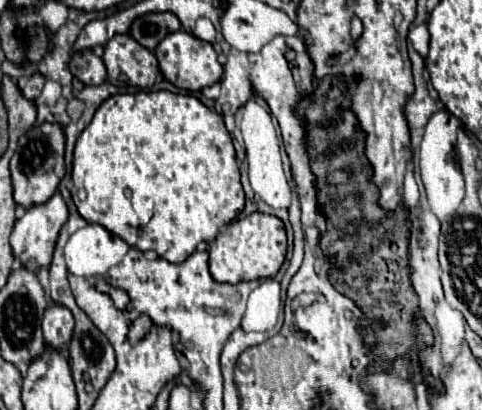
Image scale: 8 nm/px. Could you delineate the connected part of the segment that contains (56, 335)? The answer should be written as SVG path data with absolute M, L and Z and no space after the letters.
M50 304L42 320L42 332L44 332L46 346L54 346L54 350L68 348L72 332L74 332L72 312L64 306Z

